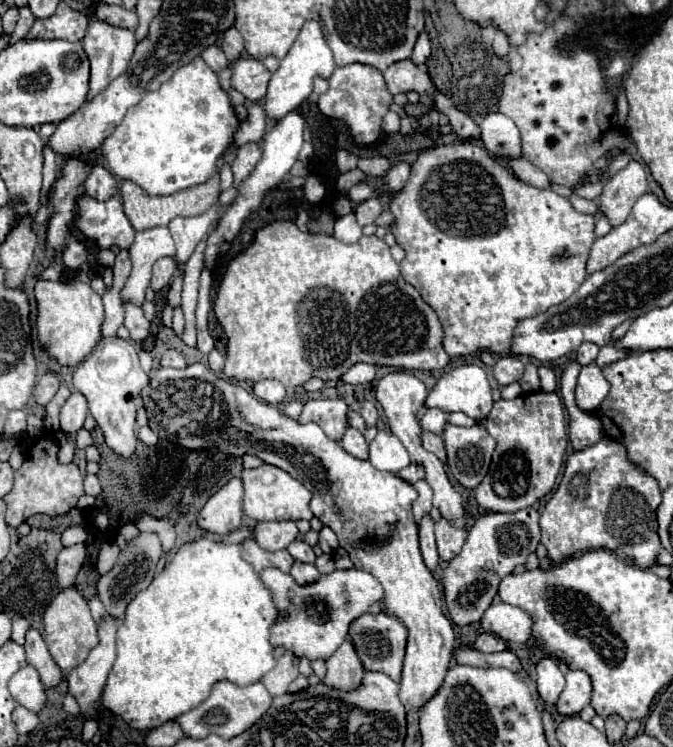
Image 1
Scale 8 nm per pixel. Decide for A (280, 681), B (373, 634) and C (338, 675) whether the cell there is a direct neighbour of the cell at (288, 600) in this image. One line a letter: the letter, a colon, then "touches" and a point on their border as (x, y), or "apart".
A: touches (292, 653)
B: touches (353, 621)
C: touches (336, 648)

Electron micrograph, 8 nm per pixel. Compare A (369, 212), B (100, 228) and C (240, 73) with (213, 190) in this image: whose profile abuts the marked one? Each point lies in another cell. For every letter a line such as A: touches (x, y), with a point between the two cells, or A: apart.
A: apart
B: touches (126, 214)
C: apart

